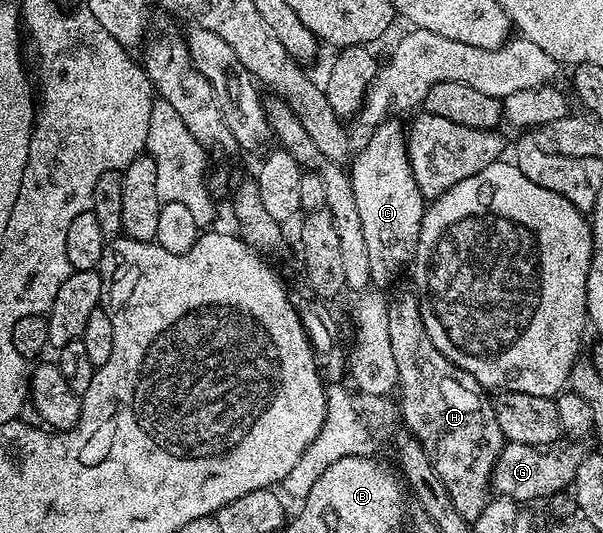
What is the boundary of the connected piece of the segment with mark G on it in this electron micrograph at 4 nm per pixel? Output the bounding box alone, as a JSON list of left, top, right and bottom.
[492,441,587,504]

